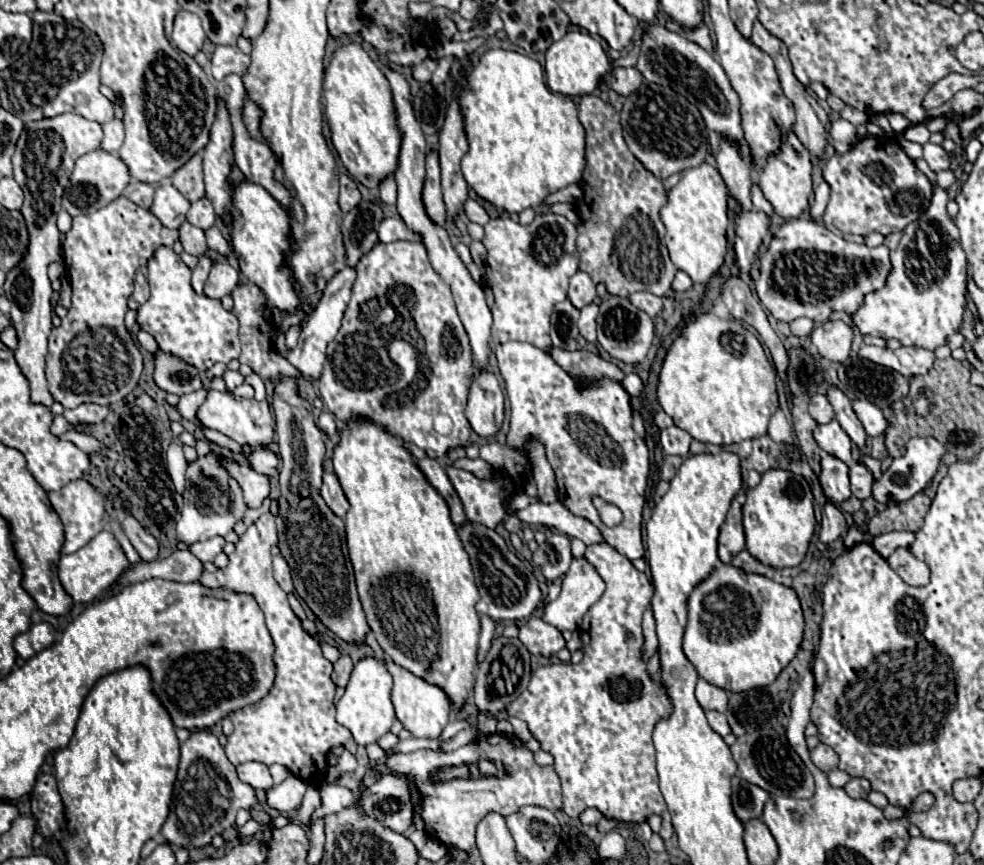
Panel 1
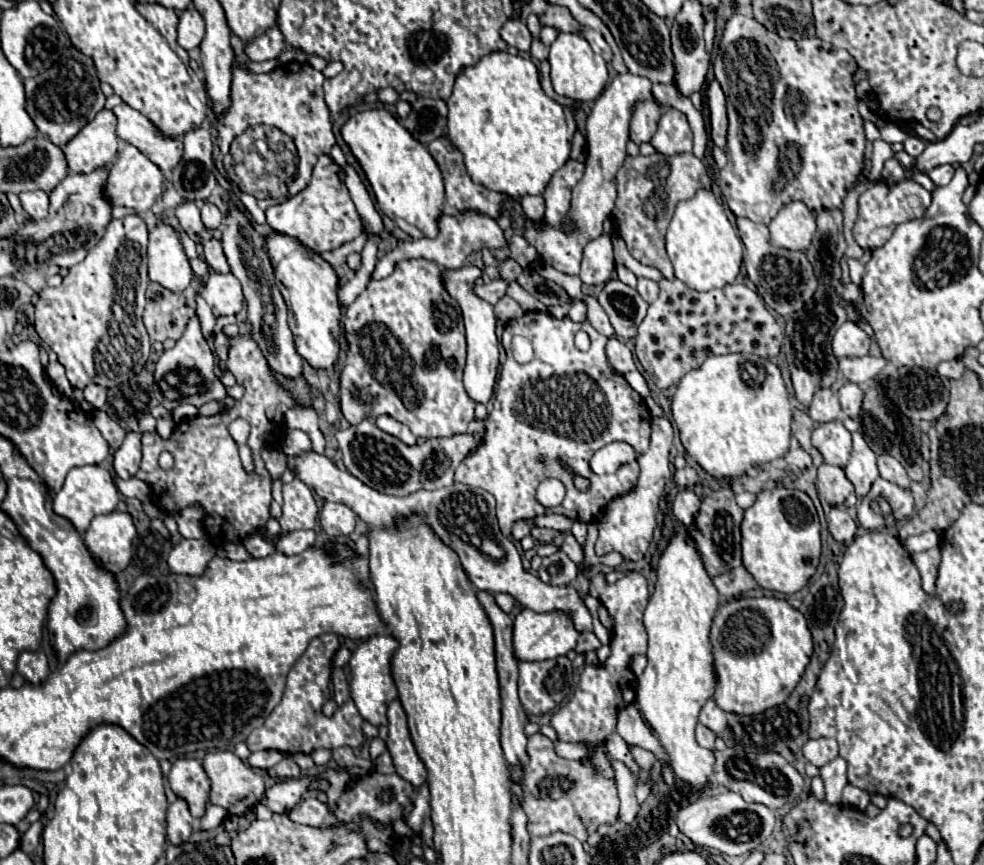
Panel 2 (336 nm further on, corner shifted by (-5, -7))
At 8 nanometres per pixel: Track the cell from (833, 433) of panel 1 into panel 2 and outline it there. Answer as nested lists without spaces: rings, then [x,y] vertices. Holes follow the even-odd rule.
[[[830,421],[812,433],[812,445],[822,453],[828,465],[846,467],[852,451],[852,435],[840,421]]]

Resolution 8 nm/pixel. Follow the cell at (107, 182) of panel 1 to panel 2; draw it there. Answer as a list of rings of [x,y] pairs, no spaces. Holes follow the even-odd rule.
[[[120,143],[114,161],[108,165],[108,179],[102,193],[104,199],[110,201],[114,207],[128,207],[134,209],[136,213],[144,213],[154,205],[156,197],[162,193],[162,173],[136,147],[128,143]]]

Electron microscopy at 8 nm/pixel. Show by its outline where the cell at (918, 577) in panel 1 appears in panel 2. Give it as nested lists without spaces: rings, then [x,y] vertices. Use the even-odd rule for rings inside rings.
[[[928,549],[922,553],[912,553],[912,561],[920,571],[922,577],[922,587],[926,593],[934,591],[934,581],[936,581],[936,573],[938,573],[938,563],[940,563],[940,549]]]

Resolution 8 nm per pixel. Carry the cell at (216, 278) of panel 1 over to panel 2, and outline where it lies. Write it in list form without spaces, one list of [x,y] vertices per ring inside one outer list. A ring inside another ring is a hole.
[[[210,271],[206,281],[204,299],[210,305],[214,317],[218,315],[236,315],[244,307],[242,285],[232,273],[216,273]]]

